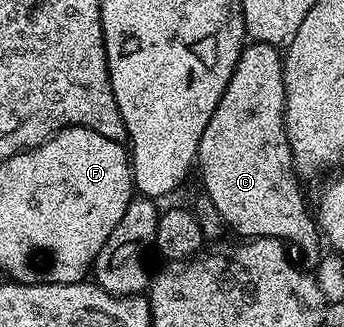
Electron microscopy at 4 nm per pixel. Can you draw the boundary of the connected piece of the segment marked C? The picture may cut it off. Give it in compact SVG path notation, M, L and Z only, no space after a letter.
M253 41L243 46L236 69L216 105L216 113L212 113L212 121L208 121L204 137L200 137L196 167L202 170L201 190L212 199L225 226L238 234L235 236L280 239L307 268L318 266L320 228L311 208L310 211L306 208L306 199L298 184L300 176L294 170L292 149L286 136L286 73L284 55L279 48Z

